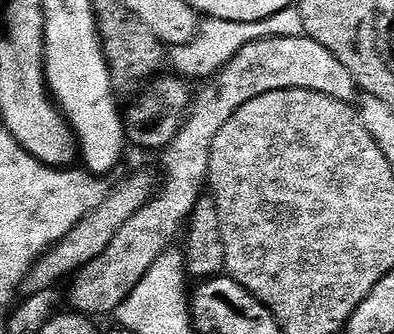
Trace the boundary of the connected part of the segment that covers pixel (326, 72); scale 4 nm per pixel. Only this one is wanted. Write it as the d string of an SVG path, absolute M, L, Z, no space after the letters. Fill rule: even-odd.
M306 36L301 38L266 38L253 44L245 44L229 64L222 66L217 73L202 83L200 90L193 94L191 108L183 119L183 126L174 140L162 151L163 166L167 175L161 178L155 197L151 198L109 240L109 248L101 252L90 264L74 275L75 284L71 288L70 309L76 314L96 316L95 314L114 315L125 304L125 300L145 280L145 272L157 264L166 250L172 249L175 237L180 237L185 223L191 216L194 206L205 194L209 179L209 160L213 140L217 132L225 128L229 116L241 104L265 96L265 92L282 90L312 90L342 102L356 101L357 87L349 68L329 52L321 48L317 40Z

